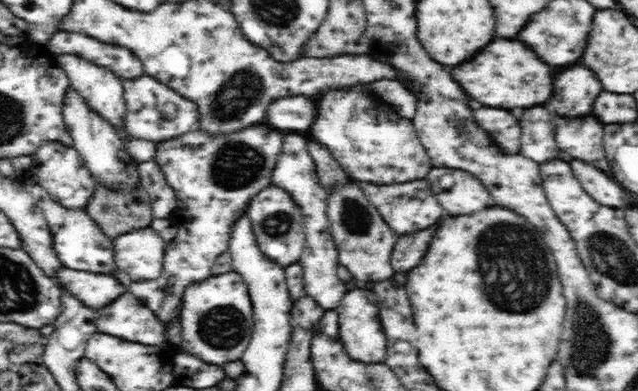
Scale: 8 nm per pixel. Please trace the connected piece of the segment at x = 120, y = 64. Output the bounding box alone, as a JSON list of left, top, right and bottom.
[45,31,145,80]

